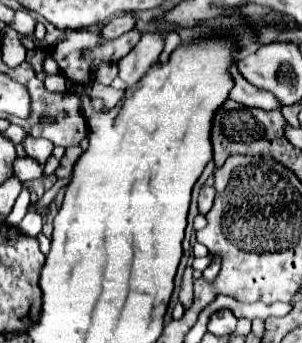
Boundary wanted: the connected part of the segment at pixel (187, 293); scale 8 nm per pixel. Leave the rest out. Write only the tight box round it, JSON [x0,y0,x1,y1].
[179,266,193,306]

